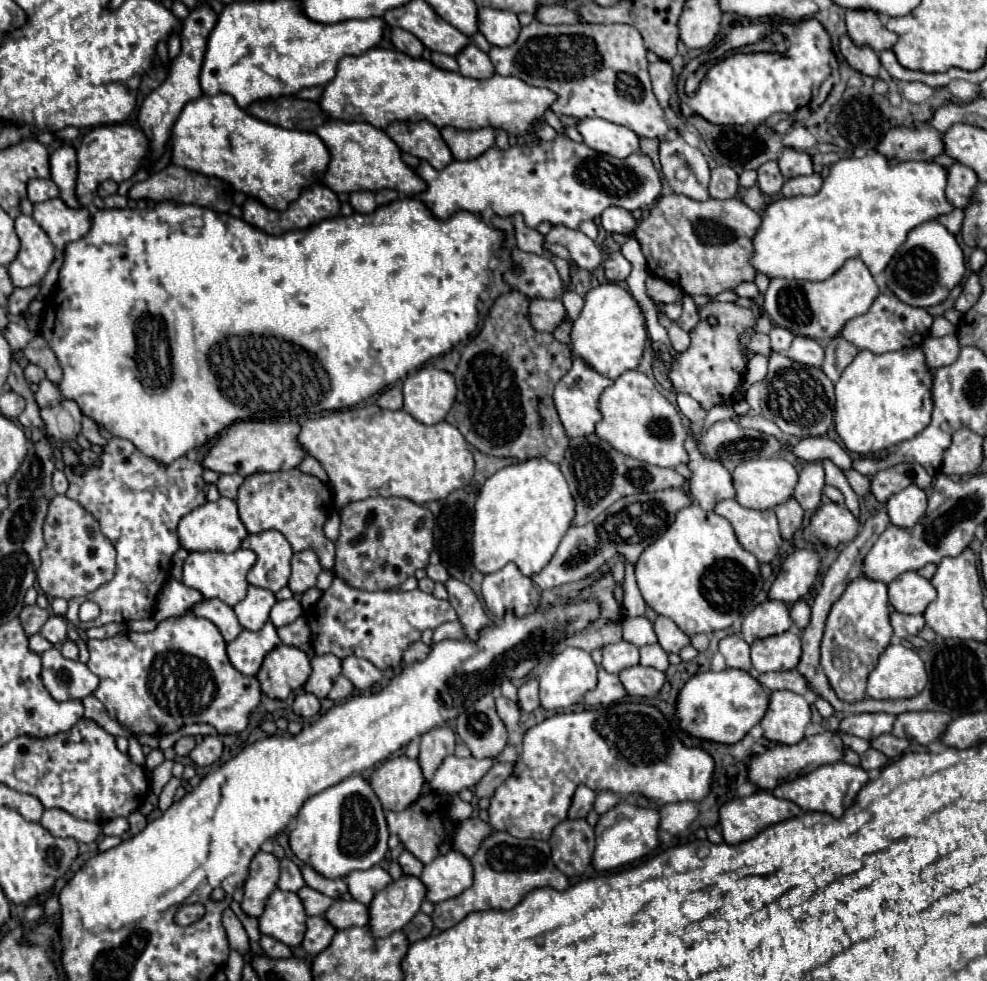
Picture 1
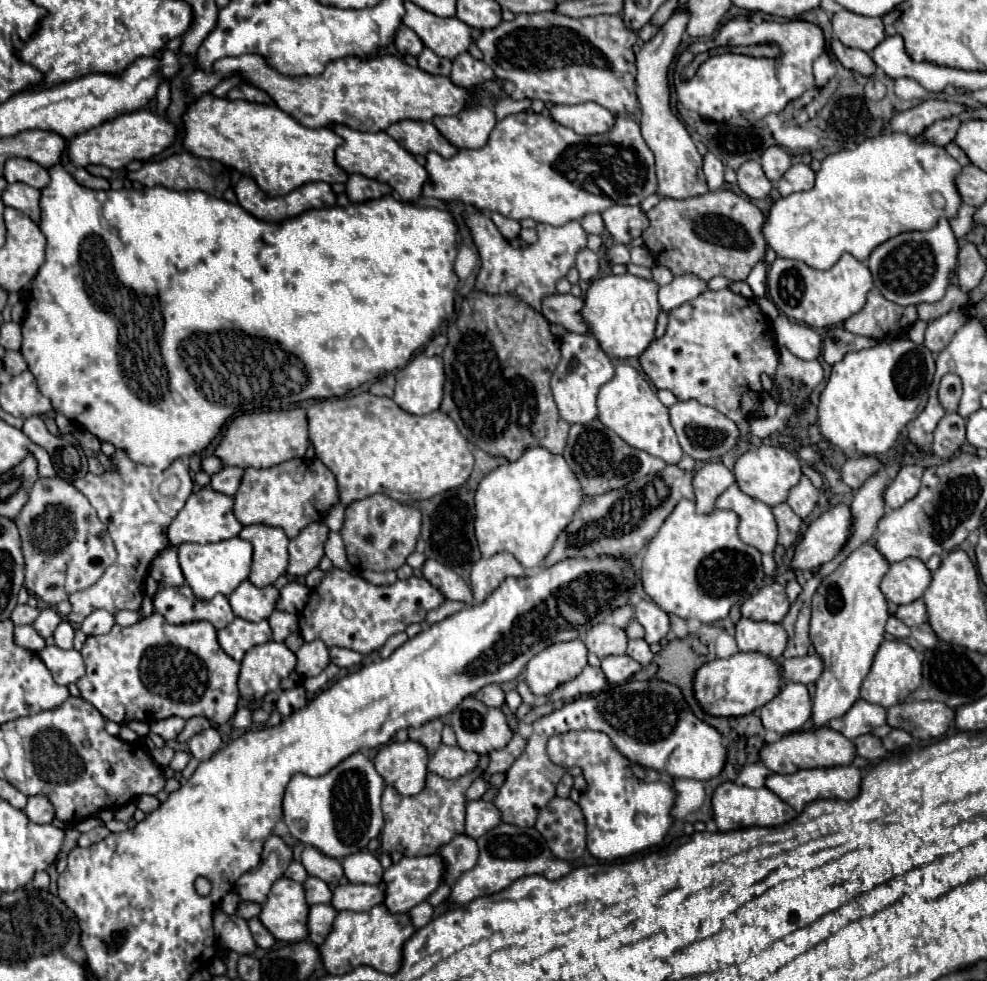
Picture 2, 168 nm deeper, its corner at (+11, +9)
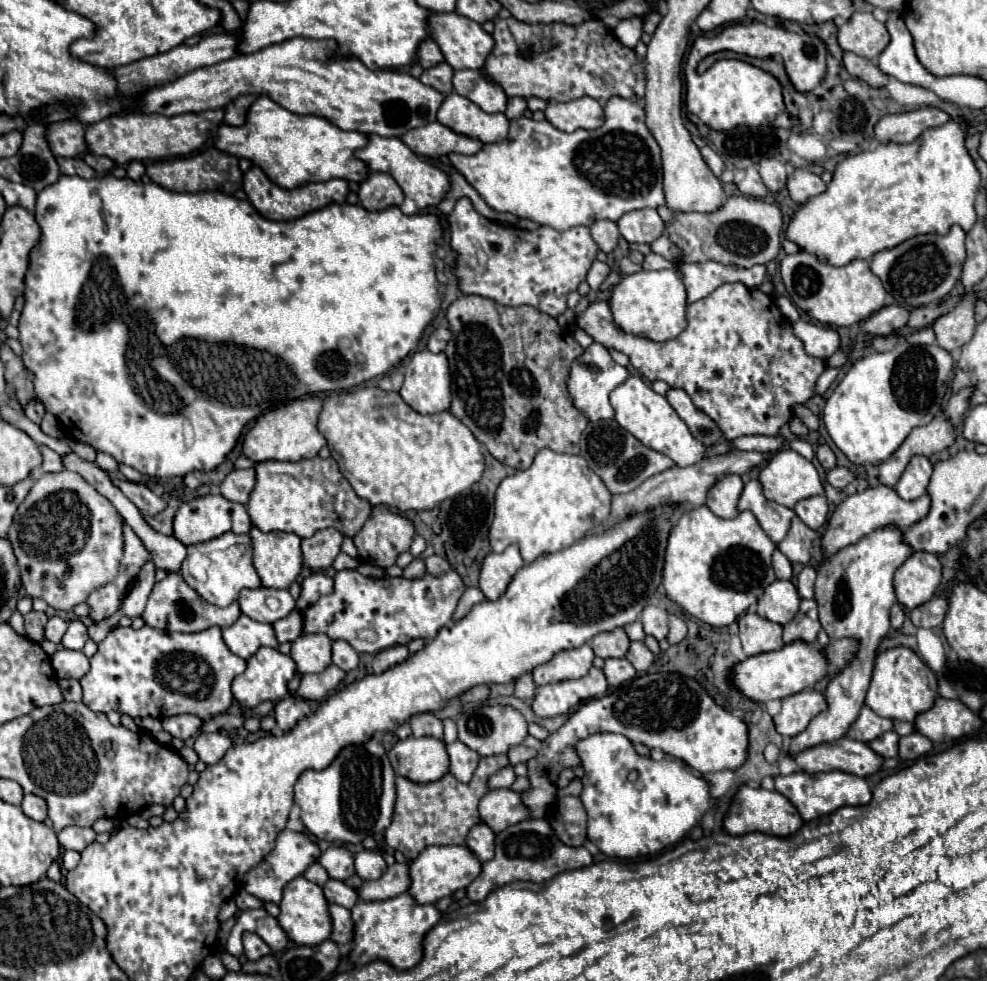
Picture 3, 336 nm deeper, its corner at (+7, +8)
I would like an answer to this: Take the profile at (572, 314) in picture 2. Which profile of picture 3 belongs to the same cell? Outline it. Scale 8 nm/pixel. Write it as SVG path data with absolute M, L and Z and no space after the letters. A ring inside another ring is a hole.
M740 282L722 284L710 296L692 302L688 306L688 328L680 336L666 342L654 342L650 338L618 330L618 326L614 326L614 316L610 314L608 302L590 304L576 322L596 342L624 352L630 358L630 364L650 382L664 380L672 388L684 388L698 410L716 422L724 440L734 440L746 434L776 436L778 430L792 420L794 406L800 406L816 396L816 380L826 370L826 360L806 354L804 344L792 332L790 320L786 320L780 310L776 310L774 322L774 300L770 294L758 288L742 286Z

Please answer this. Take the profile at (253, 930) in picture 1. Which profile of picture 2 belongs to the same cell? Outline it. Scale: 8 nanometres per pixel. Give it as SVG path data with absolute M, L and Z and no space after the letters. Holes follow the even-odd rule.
M242 901L238 905L238 909L236 909L236 915L242 917L244 921L250 921L250 917L256 917L258 913L260 913L260 905L258 903L246 903L246 901Z

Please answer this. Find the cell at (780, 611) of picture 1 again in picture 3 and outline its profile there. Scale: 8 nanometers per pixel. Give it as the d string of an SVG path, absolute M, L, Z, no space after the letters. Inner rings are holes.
M774 580L758 600L758 614L776 624L788 624L800 606L800 594L790 580Z

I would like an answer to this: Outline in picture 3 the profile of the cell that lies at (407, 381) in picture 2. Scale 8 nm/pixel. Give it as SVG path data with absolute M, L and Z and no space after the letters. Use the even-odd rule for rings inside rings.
M428 348L418 350L412 354L404 372L406 372L404 374L406 378L400 388L400 396L410 408L414 408L420 414L436 414L450 408L450 370L448 370L448 360L444 352L434 354Z

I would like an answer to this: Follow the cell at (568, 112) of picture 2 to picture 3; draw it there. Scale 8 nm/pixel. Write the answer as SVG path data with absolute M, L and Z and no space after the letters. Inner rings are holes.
M582 96L570 102L550 102L544 114L546 120L562 132L574 132L578 128L594 130L604 122L604 110L600 102L590 96Z

